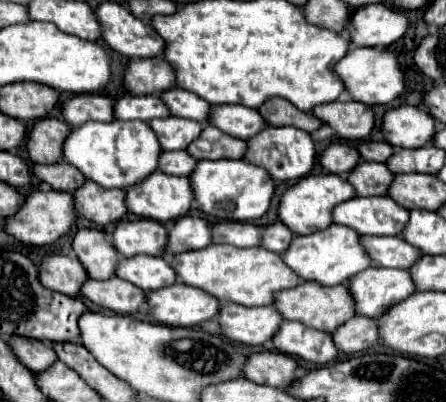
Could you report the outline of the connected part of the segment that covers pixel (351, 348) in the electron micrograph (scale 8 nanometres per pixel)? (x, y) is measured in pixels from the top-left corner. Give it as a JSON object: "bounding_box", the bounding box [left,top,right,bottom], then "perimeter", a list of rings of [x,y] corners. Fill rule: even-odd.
{"bounding_box":[332,316,378,354],"perimeter":[[[352,316],[348,322],[340,324],[332,332],[332,340],[336,348],[344,354],[366,352],[378,340],[376,320],[364,316]]]}

